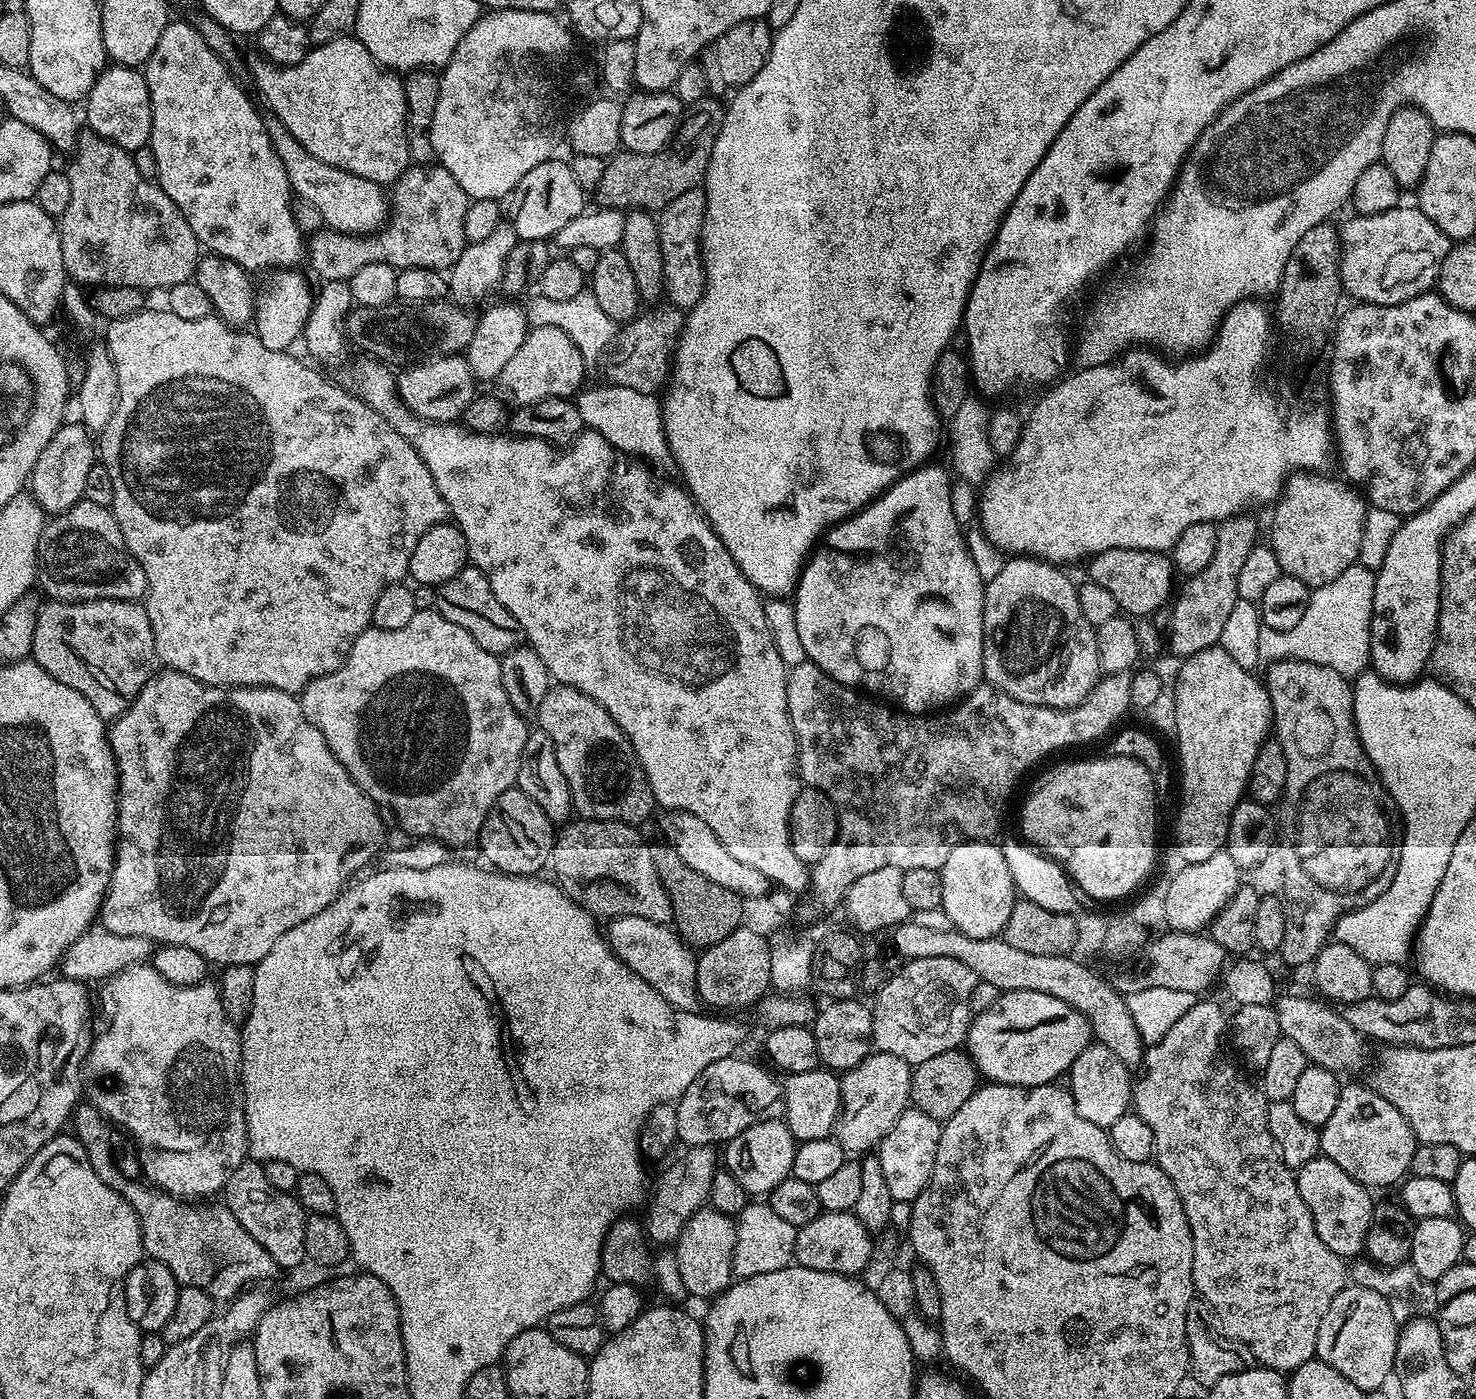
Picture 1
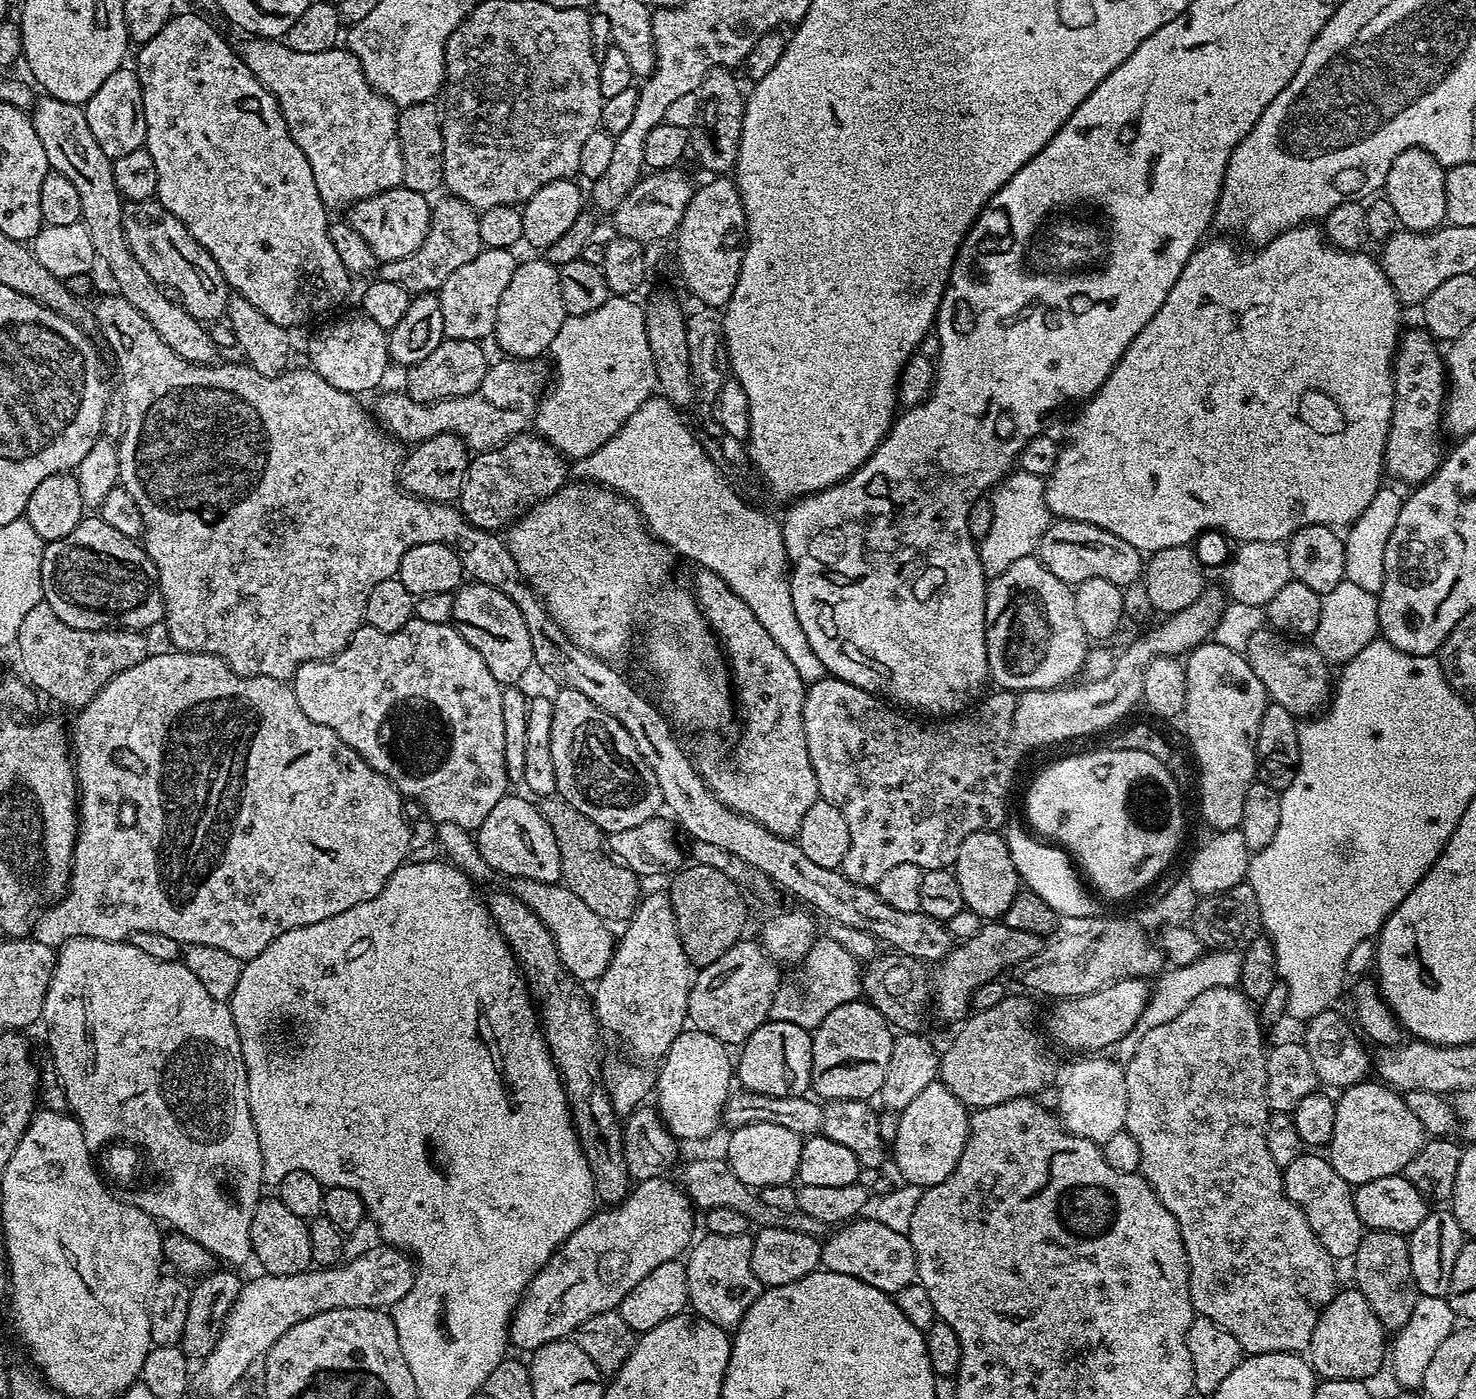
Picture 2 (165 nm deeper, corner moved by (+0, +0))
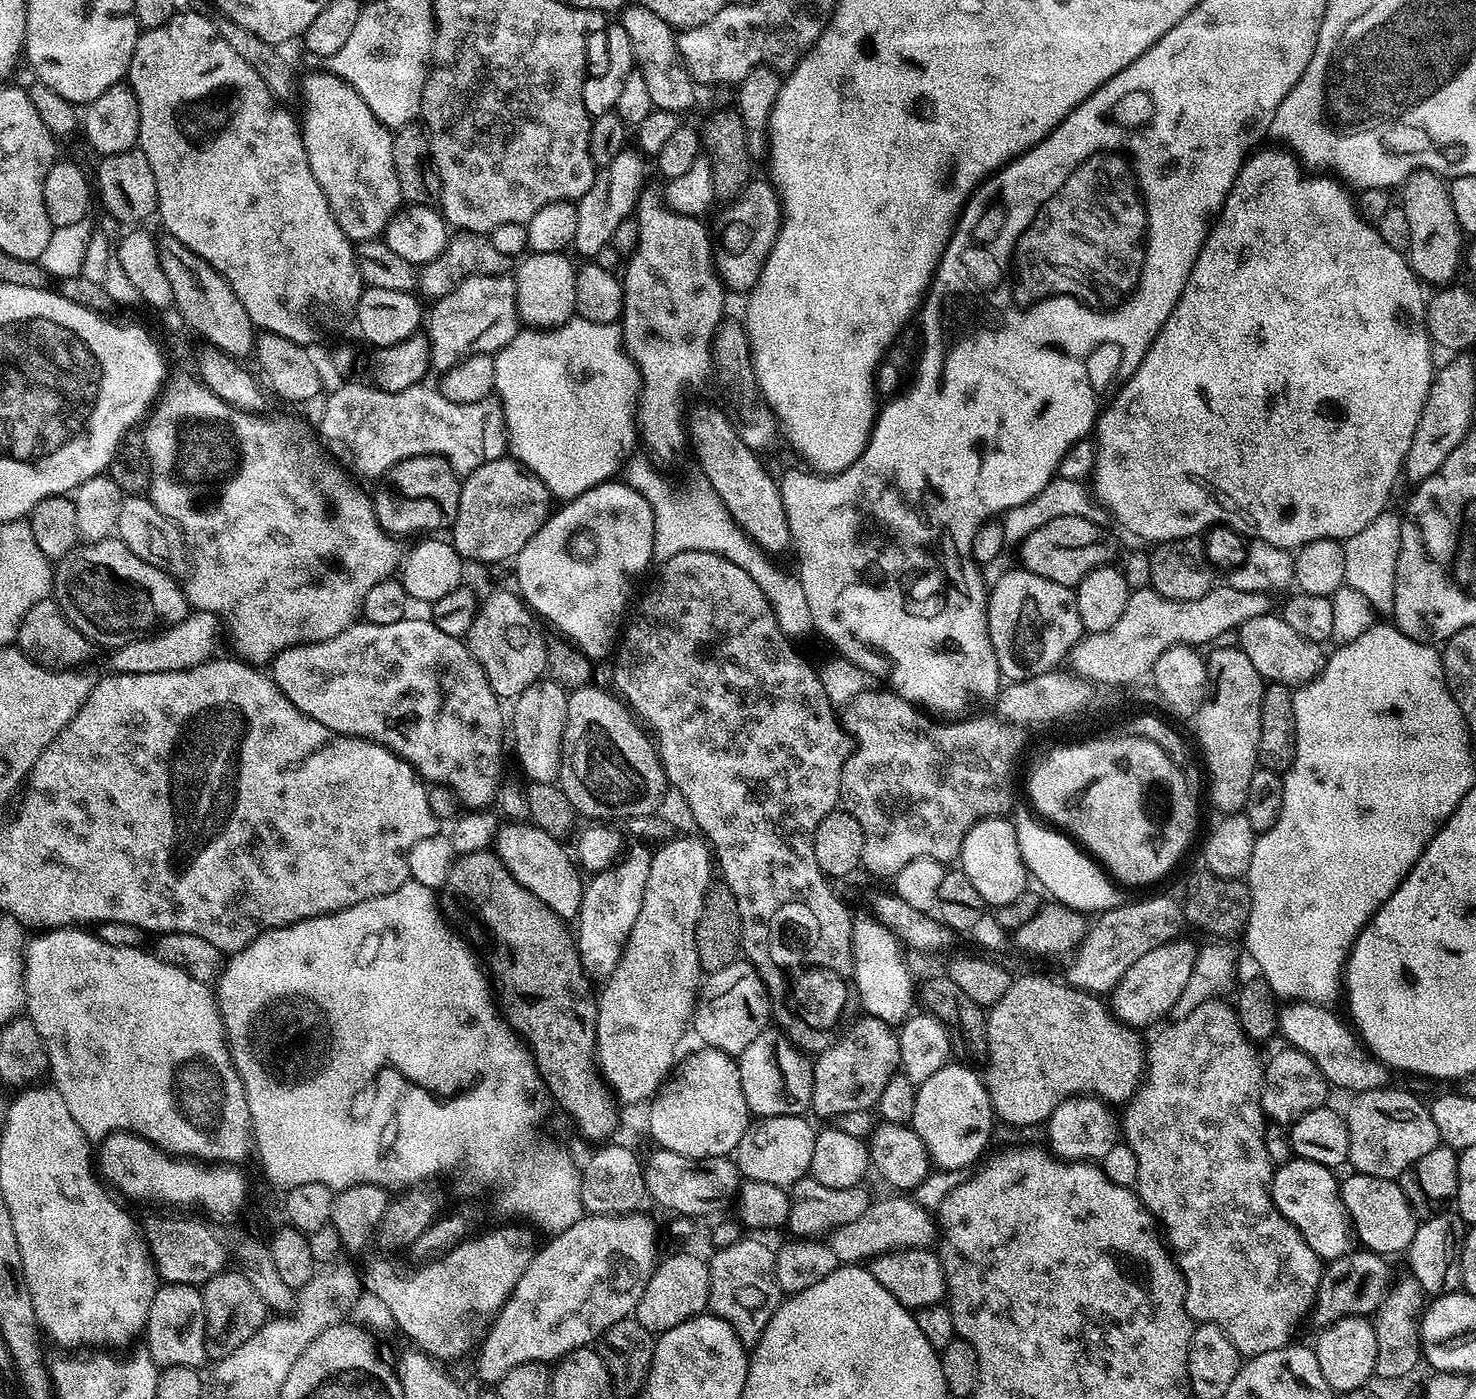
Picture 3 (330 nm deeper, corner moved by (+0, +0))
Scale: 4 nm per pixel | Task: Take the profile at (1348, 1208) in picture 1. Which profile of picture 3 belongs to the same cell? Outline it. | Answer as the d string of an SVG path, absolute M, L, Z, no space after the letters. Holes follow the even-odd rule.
M1293 1158L1273 1171L1270 1191L1276 1209L1302 1234L1306 1246L1321 1261L1331 1262L1353 1251L1352 1219L1340 1197L1340 1180L1333 1169L1318 1162Z

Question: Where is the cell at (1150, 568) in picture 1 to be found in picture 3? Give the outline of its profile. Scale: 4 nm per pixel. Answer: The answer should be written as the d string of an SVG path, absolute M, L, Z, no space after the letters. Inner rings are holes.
M1077 516L1054 518L1054 522L1046 522L1046 526L1038 526L1034 534L1019 541L1019 567L1042 578L1050 578L1050 582L1075 586L1082 578L1086 578L1086 574L1090 574L1090 570L1105 567L1109 563L1108 540L1104 537L1104 530L1101 525L1086 518Z

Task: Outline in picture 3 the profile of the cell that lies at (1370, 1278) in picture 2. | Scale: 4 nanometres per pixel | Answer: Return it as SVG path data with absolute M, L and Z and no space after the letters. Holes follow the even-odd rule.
M1411 1274L1389 1293L1383 1304L1374 1313L1374 1327L1378 1338L1378 1358L1375 1375L1382 1378L1398 1379L1411 1376L1422 1364L1420 1347L1420 1317L1426 1307L1426 1294Z

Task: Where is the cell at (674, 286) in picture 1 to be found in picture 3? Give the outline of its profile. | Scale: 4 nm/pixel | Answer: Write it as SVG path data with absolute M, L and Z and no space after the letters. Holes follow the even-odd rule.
M756 178L749 183L744 194L727 209L728 221L720 236L718 232L718 247L714 252L716 271L729 293L747 294L752 291L762 274L762 266L766 266L768 255L779 238L782 225L781 198L775 187L767 179L764 180Z

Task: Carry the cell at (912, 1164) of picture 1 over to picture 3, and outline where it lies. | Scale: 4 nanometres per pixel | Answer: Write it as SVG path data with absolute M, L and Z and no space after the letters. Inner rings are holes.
M949 1062L916 1089L914 1114L910 1126L922 1138L929 1159L943 1171L968 1170L979 1158L992 1136L994 1113L988 1097L988 1085L964 1062Z

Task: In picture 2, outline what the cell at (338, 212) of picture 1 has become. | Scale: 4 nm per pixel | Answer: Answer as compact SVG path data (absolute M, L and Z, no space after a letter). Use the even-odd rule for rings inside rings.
M401 186L356 201L347 209L346 219L349 226L366 238L377 261L397 260L414 254L422 246L432 221L432 204L425 193Z

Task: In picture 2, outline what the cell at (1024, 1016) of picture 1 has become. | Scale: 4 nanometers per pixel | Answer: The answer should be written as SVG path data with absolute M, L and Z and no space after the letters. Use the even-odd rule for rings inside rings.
M1134 979L1120 981L1088 996L1061 999L1048 1016L1047 1039L1052 1039L1058 1047L1068 1052L1080 1052L1076 1054L1103 1053L1136 1028L1138 1018L1142 1018L1142 1010L1146 1010L1149 995L1149 981Z

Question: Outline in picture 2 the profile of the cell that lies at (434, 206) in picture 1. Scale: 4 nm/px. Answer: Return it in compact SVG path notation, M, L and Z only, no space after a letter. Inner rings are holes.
M448 194L445 197L445 200L432 204L432 221L422 246L418 246L418 250L406 258L383 261L378 268L379 279L395 282L410 294L439 293L446 278L450 278L450 274L454 274L458 266L466 266L466 262L478 258L484 243L482 238L478 238L480 217L477 209L462 202L457 196Z

